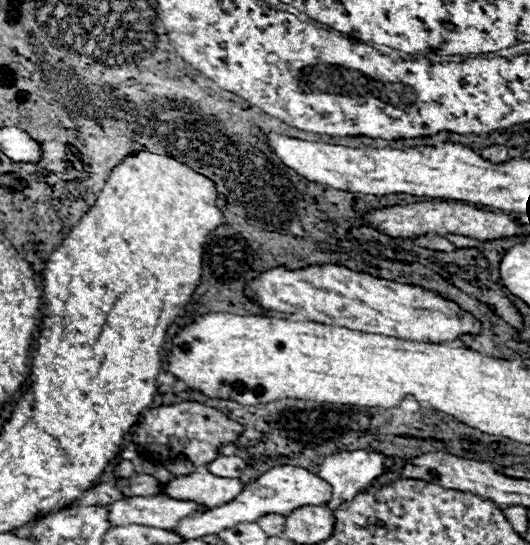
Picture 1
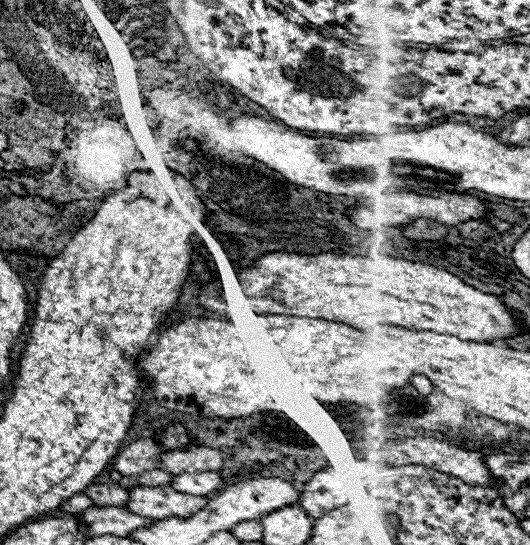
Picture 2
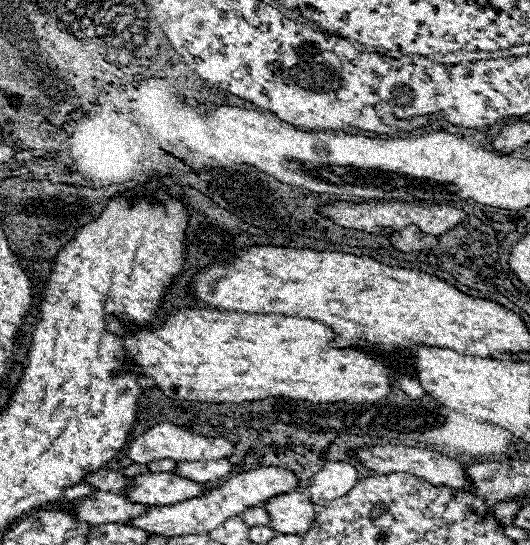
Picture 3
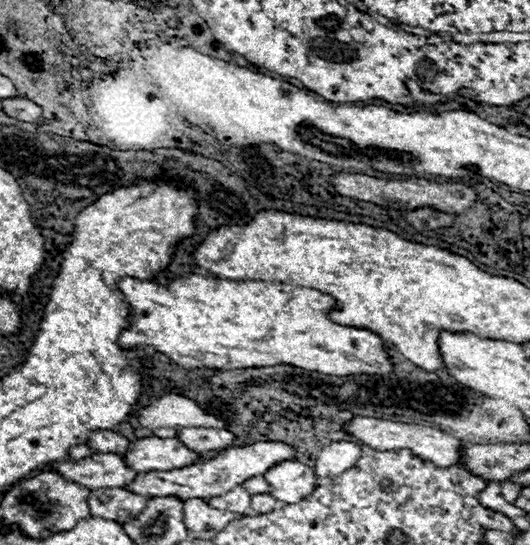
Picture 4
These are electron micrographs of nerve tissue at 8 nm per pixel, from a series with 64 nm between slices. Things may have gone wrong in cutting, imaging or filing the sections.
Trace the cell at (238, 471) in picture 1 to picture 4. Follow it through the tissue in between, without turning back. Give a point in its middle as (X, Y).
(198, 439)

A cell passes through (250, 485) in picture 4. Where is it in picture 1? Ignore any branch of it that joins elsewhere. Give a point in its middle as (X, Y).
(273, 525)

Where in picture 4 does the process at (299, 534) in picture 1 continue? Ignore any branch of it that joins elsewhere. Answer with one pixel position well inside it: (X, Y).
(290, 481)

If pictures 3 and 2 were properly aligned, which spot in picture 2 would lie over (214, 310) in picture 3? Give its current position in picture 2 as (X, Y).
(208, 319)

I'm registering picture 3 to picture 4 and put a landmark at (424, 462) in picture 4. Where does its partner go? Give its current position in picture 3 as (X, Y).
(415, 484)

